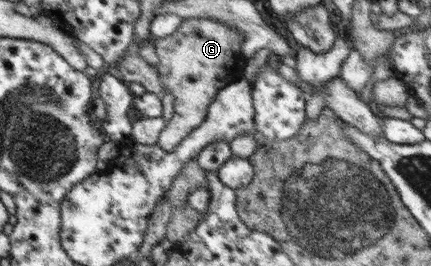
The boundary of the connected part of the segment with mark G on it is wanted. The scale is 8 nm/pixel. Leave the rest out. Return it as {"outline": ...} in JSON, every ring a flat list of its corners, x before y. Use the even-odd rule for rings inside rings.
{"outline":[[205,16,183,19,179,27,164,38,152,39,162,86,174,96,174,114,160,132,158,145,166,152,172,152,185,140,190,132,206,122,210,104,218,92,242,78,246,58,240,50,243,36,237,28,230,28,219,20,207,19]]}

